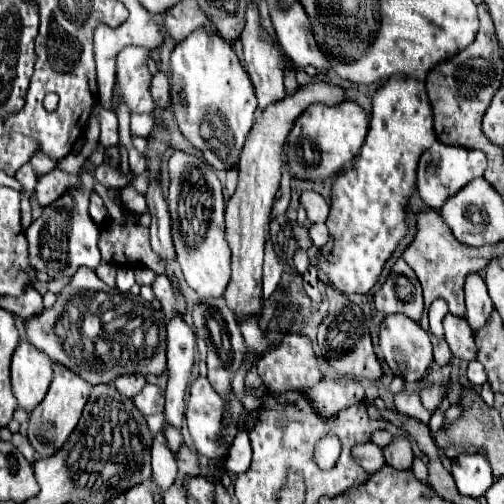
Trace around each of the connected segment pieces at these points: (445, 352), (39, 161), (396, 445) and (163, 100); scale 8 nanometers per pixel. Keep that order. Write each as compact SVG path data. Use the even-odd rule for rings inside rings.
M429 332L429 336L431 336L431 342L433 342L433 358L435 358L435 362L441 364L441 366L445 366L453 358L449 346L443 340L437 340L431 332Z
M35 152L31 156L29 164L33 166L33 170L35 170L37 176L43 176L43 174L47 174L47 172L51 172L55 168L55 160L49 158L49 156L45 156L45 154L41 154L41 152Z
M395 436L391 440L391 444L387 444L383 448L383 456L385 462L391 464L393 468L411 468L411 460L413 460L413 450L411 450L411 442L405 436Z
M161 70L151 80L151 96L159 108L169 106L169 78Z

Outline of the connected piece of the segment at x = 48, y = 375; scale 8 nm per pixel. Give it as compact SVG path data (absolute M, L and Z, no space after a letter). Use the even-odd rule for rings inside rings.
M21 342L11 360L11 386L19 408L31 412L43 398L53 378L53 362L49 356Z

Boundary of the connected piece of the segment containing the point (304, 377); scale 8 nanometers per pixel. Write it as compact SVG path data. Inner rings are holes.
M293 330L283 336L281 344L273 346L265 356L259 358L257 362L257 374L261 376L263 384L267 386L269 392L305 392L321 382L321 374L317 370L317 364L313 360L313 350L311 342L307 340L303 331Z

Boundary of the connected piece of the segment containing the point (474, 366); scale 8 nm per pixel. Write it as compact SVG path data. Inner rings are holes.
M471 360L469 362L469 368L467 368L467 380L473 384L473 386L481 386L487 376L485 376L485 370L483 370L483 364L479 360Z

